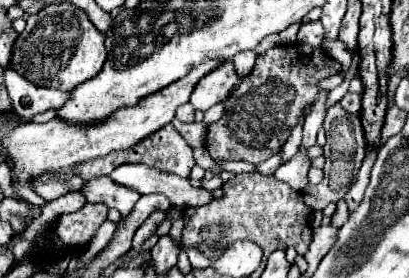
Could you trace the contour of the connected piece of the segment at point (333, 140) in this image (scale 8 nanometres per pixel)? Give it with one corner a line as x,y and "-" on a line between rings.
339,103
329,107
323,127
325,127
325,133
327,133
327,145
325,145
327,163
323,167
325,177
319,185
309,185
309,187
303,189
303,201
307,201
307,205
311,205
311,209
317,209
317,211
323,211
329,203
339,203
345,197
349,187
357,181
357,173
359,173
359,167
363,163
365,147
367,147
360,119
349,117
341,109

